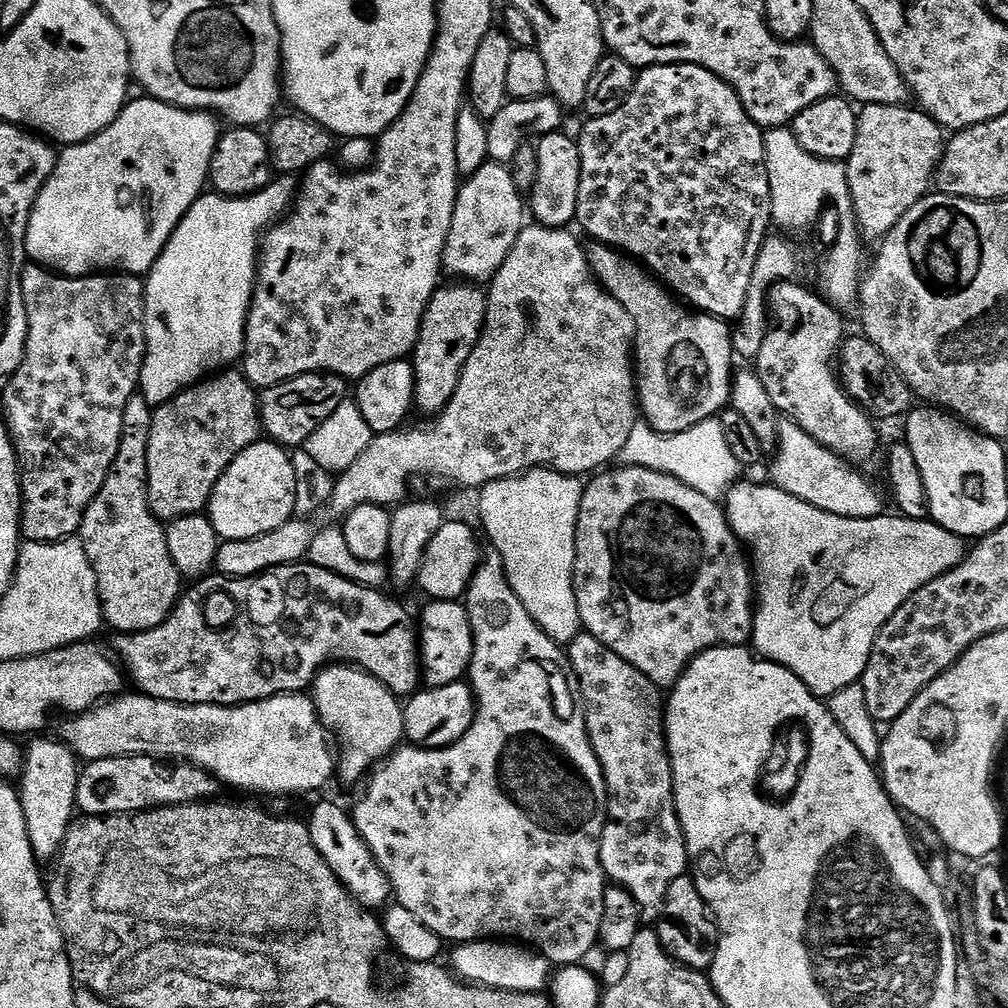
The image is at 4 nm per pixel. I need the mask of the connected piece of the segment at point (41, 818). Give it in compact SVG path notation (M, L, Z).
M36 738L32 745L27 745L26 755L24 758L24 771L18 780L18 791L20 794L20 801L22 802L22 814L26 818L26 830L30 834L30 846L34 850L37 861L48 862L55 861L59 857L60 849L64 847L64 839L68 836L68 830L72 827L74 823L74 817L72 815L77 815L78 809L76 806L76 787L78 786L78 778L81 774L81 769L78 767L78 757L67 744L61 742L59 739L53 738L53 740L40 740L44 738Z

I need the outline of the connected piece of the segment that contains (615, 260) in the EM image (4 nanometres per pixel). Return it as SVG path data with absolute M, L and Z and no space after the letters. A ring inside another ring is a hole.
M592 242L587 245L586 251L590 270L596 275L600 285L627 310L636 324L634 375L638 408L643 419L656 432L678 434L682 430L698 426L698 422L719 417L720 413L729 407L732 398L734 353L731 327L707 312L689 310L643 264L624 255L617 248Z

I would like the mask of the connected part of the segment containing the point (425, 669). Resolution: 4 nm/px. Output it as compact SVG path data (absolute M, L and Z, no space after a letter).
M432 600L418 616L420 667L422 680L427 687L437 688L461 683L468 675L474 654L474 638L468 609L460 600Z

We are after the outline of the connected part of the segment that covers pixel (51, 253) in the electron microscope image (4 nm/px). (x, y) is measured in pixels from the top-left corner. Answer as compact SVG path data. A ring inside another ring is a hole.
M145 98L143 100L132 100L125 103L114 123L106 126L96 136L89 140L83 140L81 144L67 145L59 153L56 168L45 182L44 189L38 194L36 205L32 208L28 233L24 243L24 251L31 263L38 264L57 274L65 276L90 276L103 270L108 274L127 274L130 276L143 277L152 271L156 259L162 254L167 246L172 232L180 225L180 219L190 210L190 206L199 200L208 184L208 167L212 161L212 155L216 144L220 141L222 128L216 125L217 117L204 110L189 110L187 108L175 108L172 104L164 104L161 100Z

